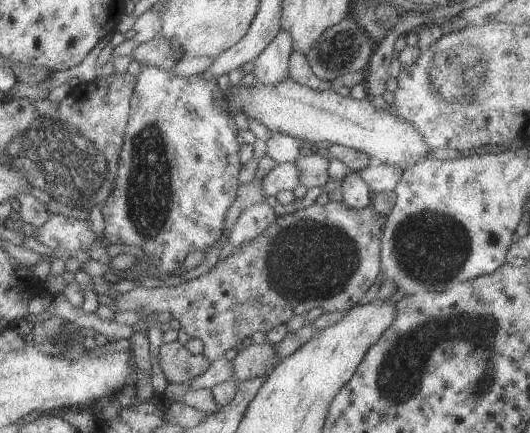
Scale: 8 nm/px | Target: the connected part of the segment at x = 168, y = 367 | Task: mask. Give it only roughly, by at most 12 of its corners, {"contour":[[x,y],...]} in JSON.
{"contour":[[179,341],[162,343],[168,383],[186,383],[210,367],[205,355]]}

